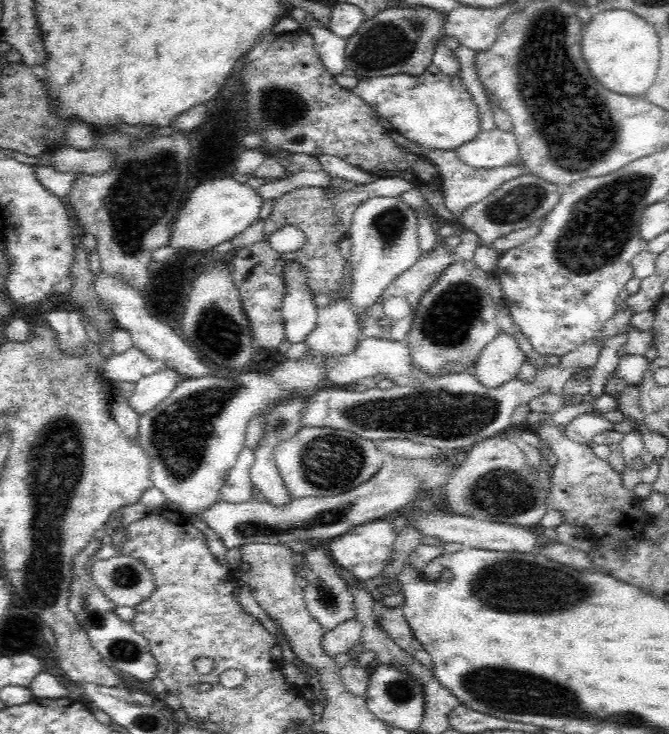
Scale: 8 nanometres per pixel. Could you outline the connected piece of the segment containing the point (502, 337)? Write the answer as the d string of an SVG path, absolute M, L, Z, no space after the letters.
M500 331L480 353L473 372L486 388L498 388L510 378L516 378L524 360L516 339Z

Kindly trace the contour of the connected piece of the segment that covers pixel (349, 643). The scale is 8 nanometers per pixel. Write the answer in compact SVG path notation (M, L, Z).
M355 618L350 619L350 621L344 622L344 624L336 626L334 630L327 632L323 639L325 652L336 658L338 654L347 653L351 650L356 651L362 634L363 627Z

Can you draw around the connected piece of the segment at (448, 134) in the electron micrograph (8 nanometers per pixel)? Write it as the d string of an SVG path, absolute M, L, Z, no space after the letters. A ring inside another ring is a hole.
M426 71L416 76L394 74L360 79L353 91L390 128L429 150L455 150L471 142L480 132L478 105L459 75Z

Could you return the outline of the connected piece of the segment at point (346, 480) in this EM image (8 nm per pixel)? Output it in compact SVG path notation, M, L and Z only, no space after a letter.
M303 427L274 450L281 481L294 499L337 495L359 487L383 467L388 457L376 449L373 441L348 430L327 427Z

